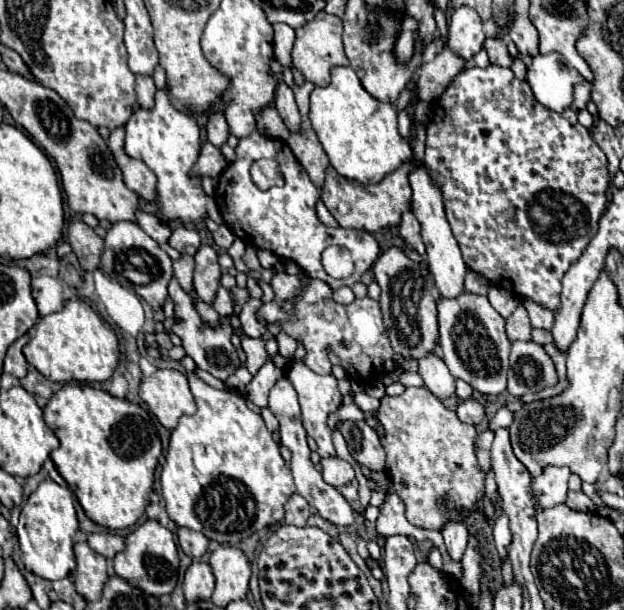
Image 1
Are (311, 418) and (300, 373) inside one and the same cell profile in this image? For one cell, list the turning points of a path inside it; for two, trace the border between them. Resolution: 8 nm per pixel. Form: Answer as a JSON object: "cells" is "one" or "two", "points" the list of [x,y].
{"cells":"one","points":[[314,396]]}

